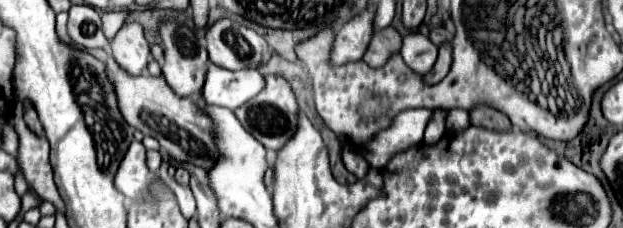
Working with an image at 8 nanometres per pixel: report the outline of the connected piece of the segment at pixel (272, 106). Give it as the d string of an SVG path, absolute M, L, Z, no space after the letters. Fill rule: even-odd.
M269 74L269 76L265 76L265 80L267 80L265 90L259 96L255 96L253 100L249 100L247 104L243 104L241 108L237 108L235 116L239 118L243 128L247 132L251 132L251 136L255 136L265 148L279 150L295 134L295 128L299 124L299 106L297 106L293 90L285 78Z

